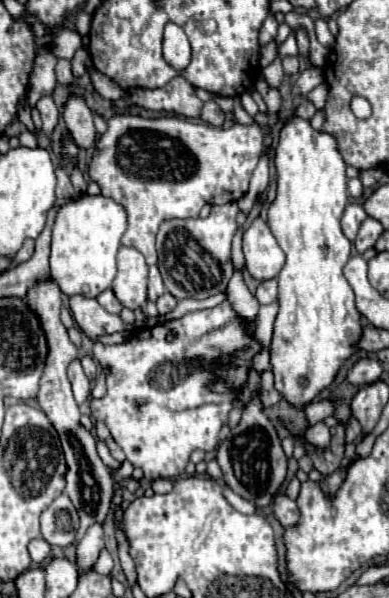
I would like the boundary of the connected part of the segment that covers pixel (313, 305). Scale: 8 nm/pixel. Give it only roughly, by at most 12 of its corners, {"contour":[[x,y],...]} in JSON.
{"contour":[[280,130],[270,366],[304,408],[354,352],[334,134]]}

